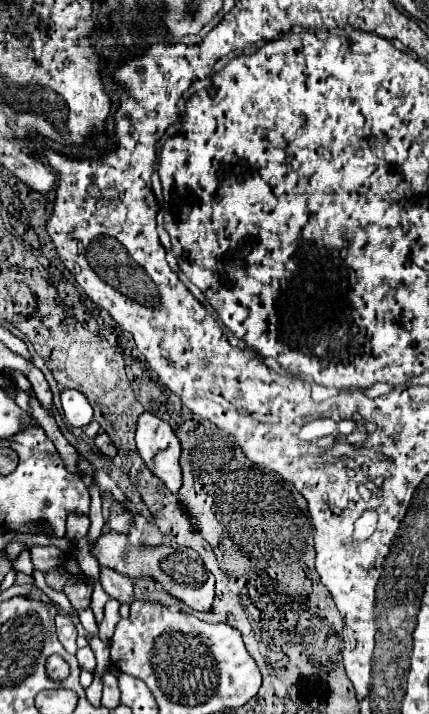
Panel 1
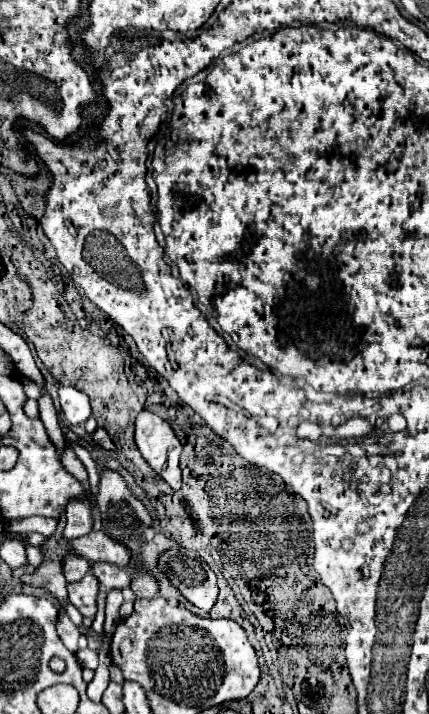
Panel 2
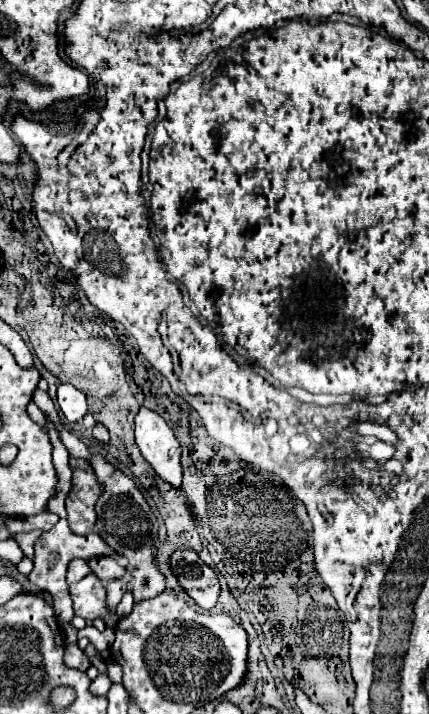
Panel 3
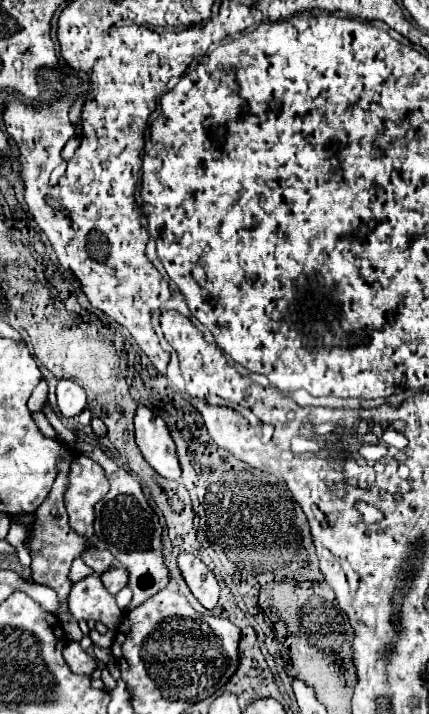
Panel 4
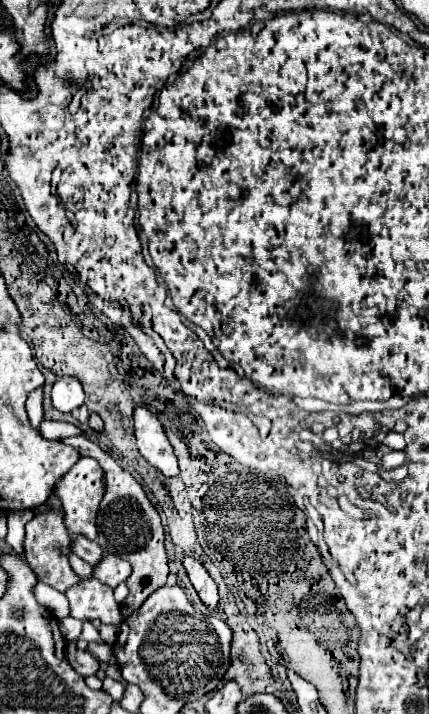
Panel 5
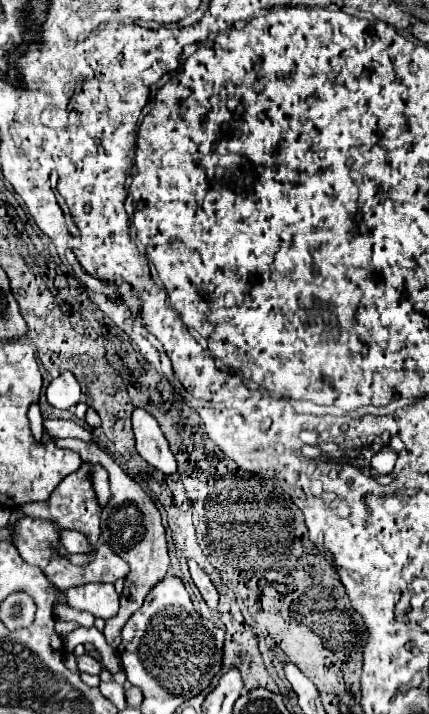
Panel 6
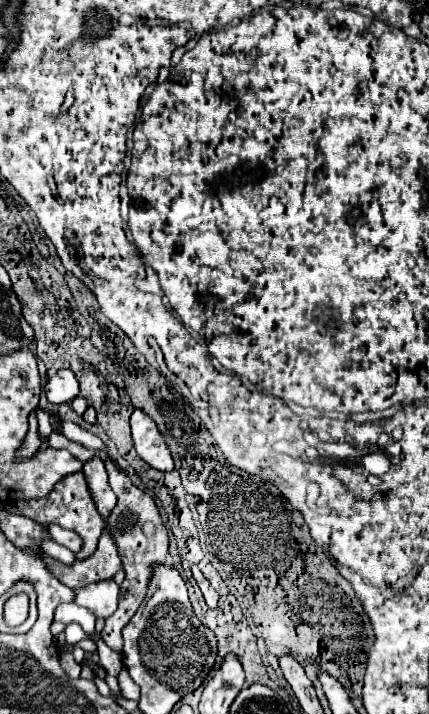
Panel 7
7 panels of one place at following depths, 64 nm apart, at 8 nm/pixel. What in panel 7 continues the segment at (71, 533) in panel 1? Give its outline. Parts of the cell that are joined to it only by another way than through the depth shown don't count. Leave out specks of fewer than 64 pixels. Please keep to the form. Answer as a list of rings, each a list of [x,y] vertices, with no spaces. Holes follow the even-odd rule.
[[[82,472],[70,474],[64,480],[60,480],[54,486],[54,490],[48,494],[48,498],[6,504],[6,510],[12,512],[12,514],[22,514],[26,518],[32,518],[32,520],[36,520],[40,524],[58,524],[62,528],[68,528],[68,530],[78,532],[82,536],[82,540],[84,540],[84,548],[80,550],[80,554],[76,554],[76,560],[86,560],[88,556],[94,554],[96,544],[98,544],[98,538],[102,534],[102,528],[104,528],[102,516],[96,510],[96,504],[94,504],[92,496],[90,496],[90,490],[88,490],[88,484],[86,484],[86,478],[84,478]]]

